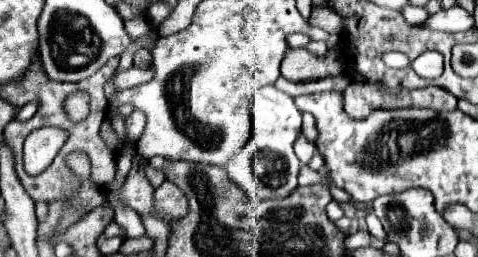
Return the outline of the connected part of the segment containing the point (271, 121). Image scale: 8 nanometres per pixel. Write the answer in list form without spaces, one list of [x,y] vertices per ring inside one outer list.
[[[263,86],[253,94],[253,134],[249,142],[227,162],[227,176],[245,190],[251,204],[261,200],[279,200],[297,188],[301,162],[293,152],[293,142],[299,136],[301,112],[293,98],[275,86]]]

